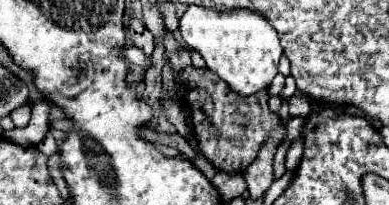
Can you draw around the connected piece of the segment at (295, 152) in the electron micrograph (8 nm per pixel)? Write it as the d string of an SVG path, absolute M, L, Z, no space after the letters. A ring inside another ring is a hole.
M298 137L296 141L292 141L292 145L290 145L288 153L286 153L286 161L284 161L286 171L294 171L294 169L298 167L300 157L302 157L302 151L304 151L304 143L302 143L302 139Z

